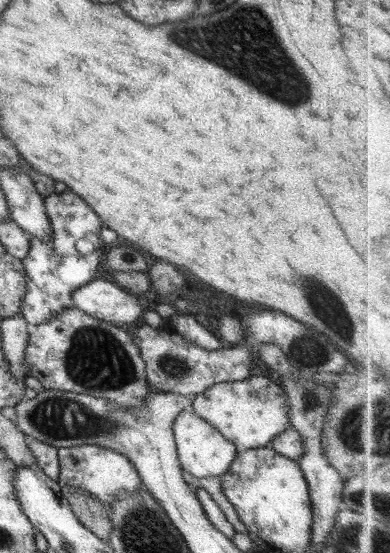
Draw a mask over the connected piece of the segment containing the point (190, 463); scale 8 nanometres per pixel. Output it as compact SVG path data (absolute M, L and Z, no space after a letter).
M184 410L178 414L173 423L173 435L182 469L195 478L224 475L238 451L238 448L228 442L214 426L204 422L204 419L191 410Z

